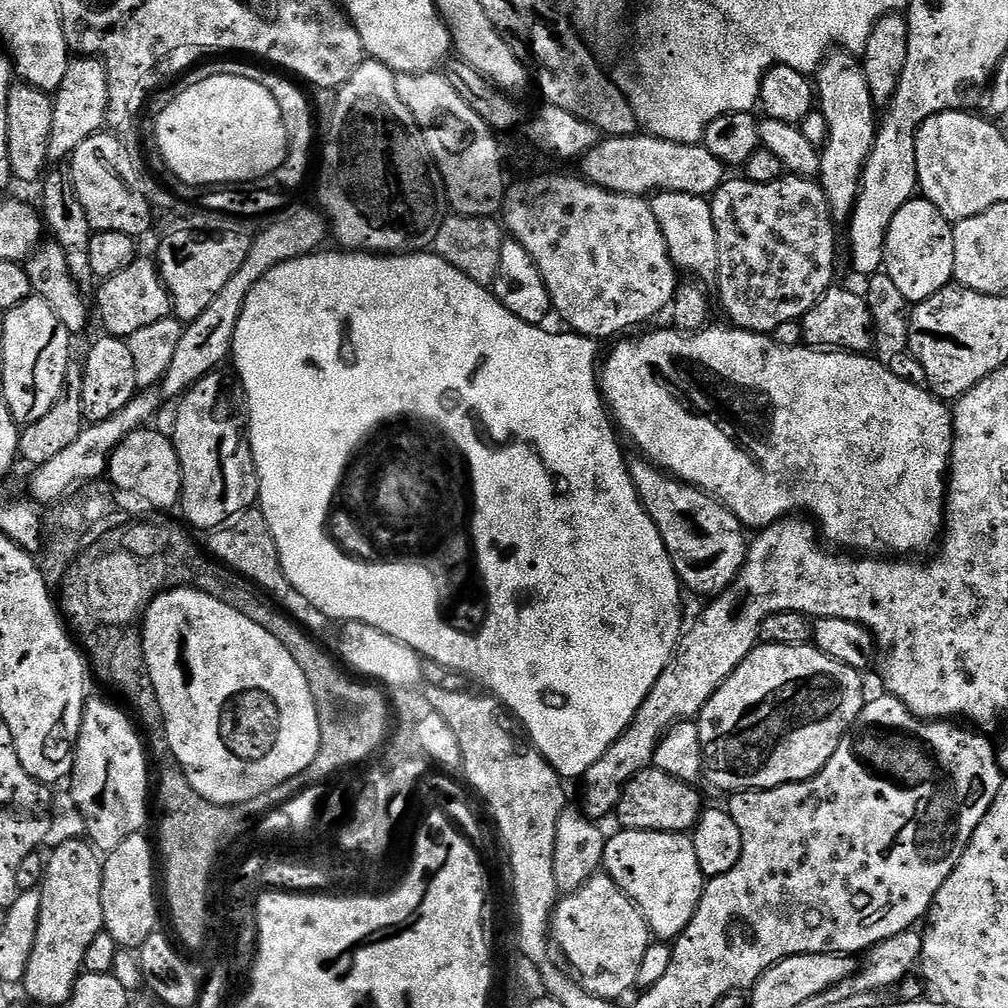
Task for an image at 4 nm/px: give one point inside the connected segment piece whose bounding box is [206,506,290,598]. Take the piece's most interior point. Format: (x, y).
(244, 544)

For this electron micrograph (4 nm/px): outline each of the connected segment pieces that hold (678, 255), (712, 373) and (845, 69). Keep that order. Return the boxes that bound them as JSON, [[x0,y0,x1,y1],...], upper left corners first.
[[650,192,718,285],[598,326,953,558],[814,50,878,222]]

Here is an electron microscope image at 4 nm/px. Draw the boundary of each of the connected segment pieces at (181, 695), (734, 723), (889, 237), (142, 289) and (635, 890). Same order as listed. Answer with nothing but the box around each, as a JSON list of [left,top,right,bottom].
[[142,586,320,806],[698,643,866,794],[883,198,954,306],[95,258,173,338],[606,832,706,941]]

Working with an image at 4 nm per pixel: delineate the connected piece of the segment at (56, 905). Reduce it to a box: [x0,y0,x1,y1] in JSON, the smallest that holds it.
[22,838,104,1005]

